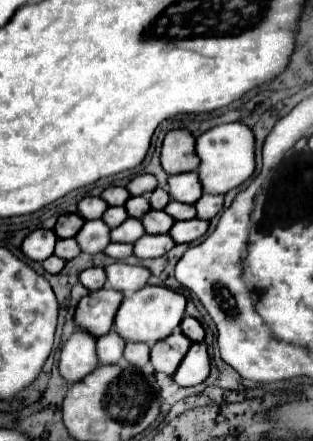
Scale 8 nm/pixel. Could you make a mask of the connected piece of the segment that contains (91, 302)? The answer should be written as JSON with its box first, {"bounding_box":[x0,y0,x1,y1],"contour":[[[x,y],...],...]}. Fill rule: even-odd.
{"bounding_box":[75,289,123,337],"contour":[[[99,289],[83,297],[75,311],[75,321],[79,327],[91,331],[91,335],[101,337],[113,327],[117,307],[121,305],[123,295],[113,289]]]}

